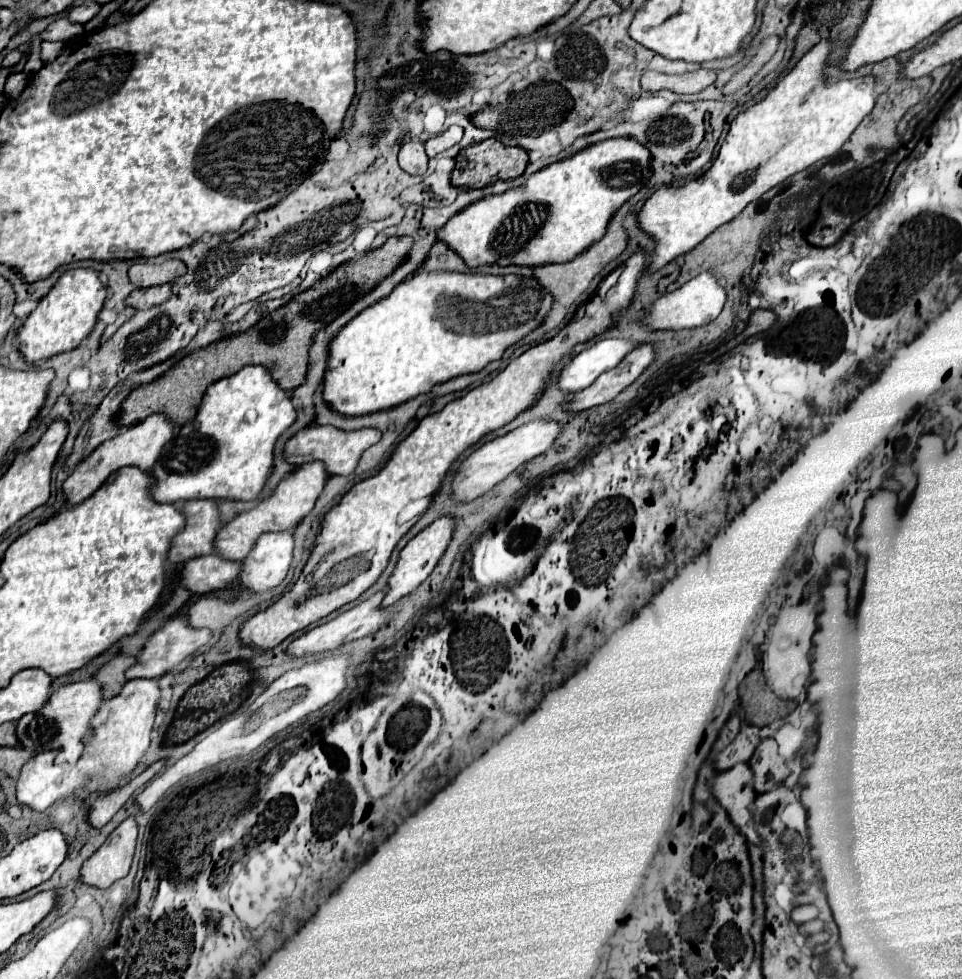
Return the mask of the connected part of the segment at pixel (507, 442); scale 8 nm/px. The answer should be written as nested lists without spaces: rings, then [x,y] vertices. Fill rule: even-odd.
[[[533,421],[527,423],[503,437],[497,437],[489,443],[485,443],[483,447],[479,447],[477,451],[473,451],[455,471],[453,481],[451,481],[451,495],[455,501],[459,503],[469,503],[481,495],[485,495],[487,491],[491,491],[499,481],[503,481],[509,473],[513,473],[519,465],[531,461],[533,457],[541,455],[547,447],[551,447],[551,443],[555,441],[555,437],[559,435],[561,425],[555,421]]]

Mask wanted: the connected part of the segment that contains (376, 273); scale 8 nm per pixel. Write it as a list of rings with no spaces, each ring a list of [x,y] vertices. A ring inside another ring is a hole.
[[[391,237],[379,249],[369,251],[359,259],[351,259],[351,261],[339,265],[327,277],[317,281],[313,287],[295,295],[287,305],[265,315],[249,331],[235,333],[235,335],[225,337],[217,343],[211,343],[203,349],[191,351],[179,363],[175,363],[167,373],[163,373],[159,379],[151,381],[149,385],[141,385],[141,387],[133,389],[131,395],[121,405],[117,423],[123,427],[129,427],[129,425],[135,425],[137,421],[143,421],[147,415],[163,413],[169,417],[171,423],[181,427],[181,425],[189,423],[189,419],[193,419],[193,415],[197,415],[201,397],[211,383],[239,371],[245,365],[267,367],[271,377],[275,379],[275,383],[285,391],[299,387],[305,381],[305,373],[307,373],[307,359],[309,359],[307,353],[309,353],[311,335],[317,329],[321,329],[323,325],[331,323],[339,313],[343,313],[347,307],[351,307],[355,303],[355,299],[363,297],[365,293],[375,289],[379,281],[383,281],[387,275],[391,275],[397,269],[397,265],[403,263],[403,259],[407,257],[407,251],[411,247],[413,247],[411,237],[403,237],[403,239]]]

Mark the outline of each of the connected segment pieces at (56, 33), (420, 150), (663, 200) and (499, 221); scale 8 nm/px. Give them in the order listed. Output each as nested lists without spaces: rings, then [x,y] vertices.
[[[57,19],[39,35],[41,41],[69,41],[83,33],[83,27],[77,23],[71,23],[67,19]]]
[[[409,141],[401,145],[399,151],[399,167],[409,175],[425,175],[429,157],[425,155],[425,147],[421,141]]]
[[[819,43],[819,47],[813,47],[759,103],[739,113],[731,123],[731,129],[719,149],[717,159],[701,177],[697,177],[695,181],[687,181],[681,187],[665,187],[663,191],[657,189],[645,201],[643,209],[637,213],[637,223],[641,231],[653,237],[655,241],[653,257],[645,265],[647,273],[655,273],[661,267],[665,267],[671,259],[695,249],[709,233],[729,223],[751,201],[759,199],[763,193],[783,183],[787,177],[811,167],[819,159],[837,153],[841,145],[849,139],[849,135],[855,131],[855,127],[861,123],[861,119],[871,113],[877,97],[873,77],[857,77],[851,81],[827,83],[823,79],[823,67],[829,51],[831,51],[831,43]]]
[[[631,137],[607,139],[607,141],[601,141],[601,143],[589,145],[589,147],[585,147],[583,151],[577,151],[575,155],[571,155],[571,157],[567,157],[567,159],[563,159],[563,161],[557,161],[557,163],[551,163],[551,165],[539,169],[539,171],[533,173],[533,175],[527,179],[527,183],[525,183],[523,187],[519,187],[519,189],[509,189],[509,191],[499,193],[499,195],[489,195],[489,197],[485,197],[485,199],[481,199],[481,201],[475,201],[475,203],[467,205],[467,207],[461,209],[459,213],[455,213],[455,215],[445,223],[443,229],[437,231],[437,239],[443,241],[451,251],[455,251],[469,267],[493,265],[493,263],[497,263],[497,265],[501,265],[501,267],[507,267],[507,265],[539,267],[539,265],[563,263],[563,261],[567,263],[567,259],[575,259],[575,255],[579,255],[579,251],[587,249],[591,243],[595,243],[595,239],[603,237],[603,231],[607,229],[607,223],[609,223],[609,219],[613,217],[613,213],[615,213],[627,199],[631,199],[631,197],[647,183],[649,177],[651,177],[651,155],[649,155],[649,151],[647,151],[641,143],[637,143],[637,141],[631,139]]]

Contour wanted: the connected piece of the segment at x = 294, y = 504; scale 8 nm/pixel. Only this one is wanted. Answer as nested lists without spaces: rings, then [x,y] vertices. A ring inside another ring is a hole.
[[[307,463],[301,467],[295,467],[289,475],[283,477],[283,481],[279,481],[279,485],[275,487],[275,491],[265,497],[261,503],[257,503],[253,509],[239,513],[235,519],[231,519],[229,523],[225,523],[221,527],[221,531],[215,537],[215,551],[227,559],[227,561],[243,561],[243,557],[249,555],[255,539],[259,539],[259,535],[263,533],[279,533],[279,531],[293,531],[299,521],[315,507],[317,497],[321,495],[325,483],[327,483],[329,475],[325,471],[323,463]]]

